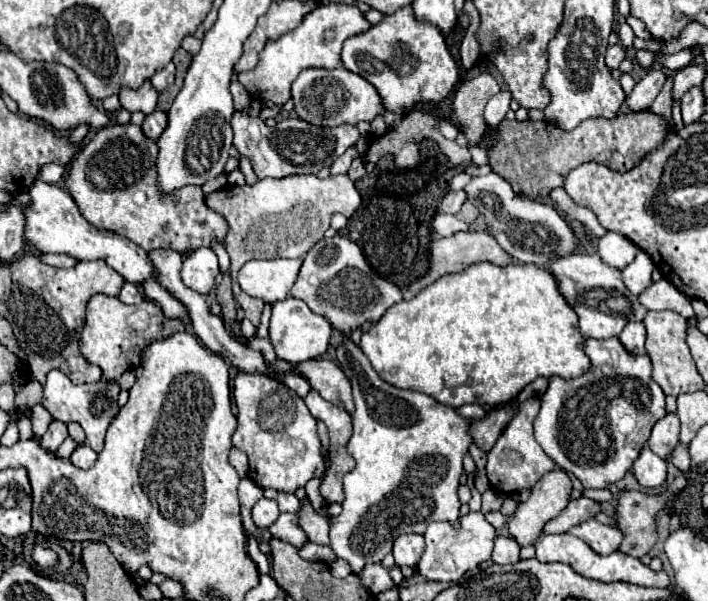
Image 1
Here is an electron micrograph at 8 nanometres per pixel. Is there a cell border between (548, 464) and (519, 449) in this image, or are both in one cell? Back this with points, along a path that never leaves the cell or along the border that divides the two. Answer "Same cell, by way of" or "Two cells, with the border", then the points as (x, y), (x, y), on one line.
Same cell, by way of (534, 456)

